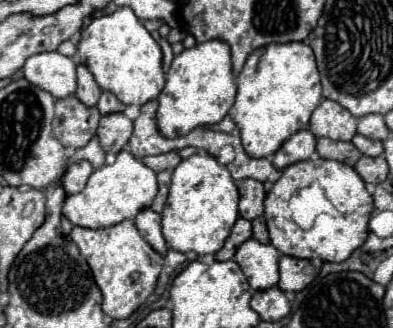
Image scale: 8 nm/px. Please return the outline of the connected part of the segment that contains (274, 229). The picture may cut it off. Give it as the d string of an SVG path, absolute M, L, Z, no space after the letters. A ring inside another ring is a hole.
M303 160L297 164L291 164L289 168L283 170L281 178L275 182L275 186L267 192L265 198L265 214L267 214L267 226L269 226L269 236L271 244L285 256L293 258L321 258L323 262L343 262L345 258L351 256L353 250L357 250L369 232L369 218L373 212L373 198L365 190L363 178L355 172L355 168L337 162L337 160ZM319 180L321 188L329 194L329 200L335 204L335 208L345 216L345 218L317 218L311 230L299 228L291 220L289 212L289 198L299 192L301 188L311 186L311 182Z

